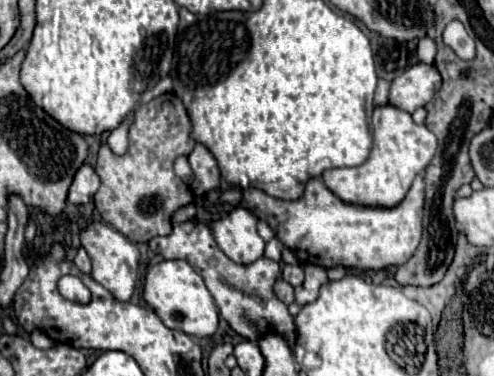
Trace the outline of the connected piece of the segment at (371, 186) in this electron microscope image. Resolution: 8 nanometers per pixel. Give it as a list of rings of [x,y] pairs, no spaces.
[[[392,105],[376,107],[372,115],[372,125],[374,147],[368,161],[358,167],[328,169],[322,173],[322,179],[326,187],[346,203],[392,207],[394,203],[400,203],[404,199],[414,177],[426,169],[426,165],[436,153],[438,141],[436,135],[428,131],[424,125],[416,125],[410,113],[396,109]]]

